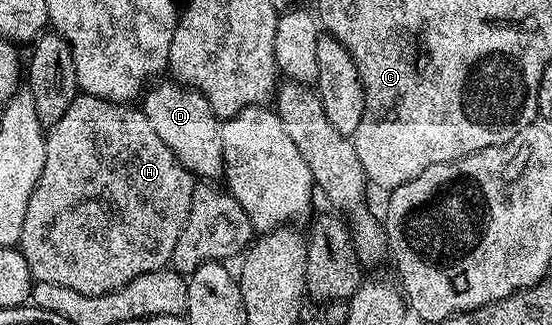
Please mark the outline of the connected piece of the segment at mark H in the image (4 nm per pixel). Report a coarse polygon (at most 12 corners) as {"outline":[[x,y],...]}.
{"outline":[[140,107],[48,129],[19,247],[107,294],[166,267],[198,181]]}

